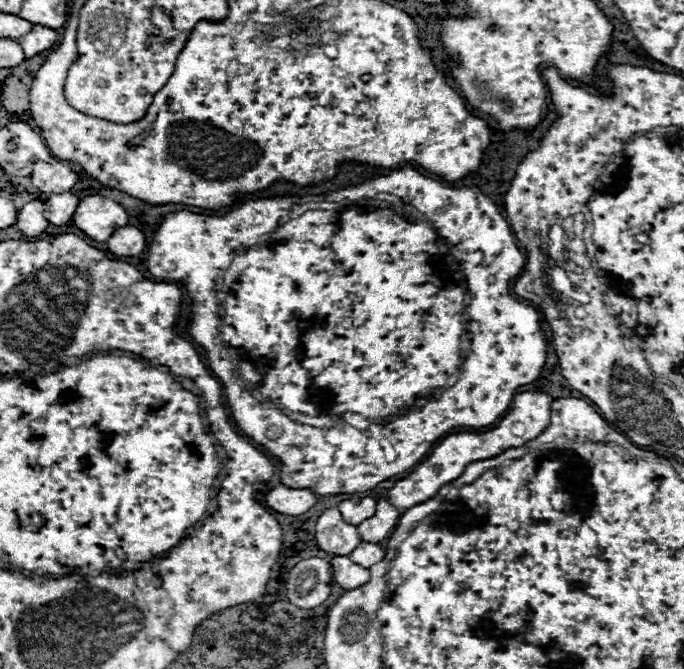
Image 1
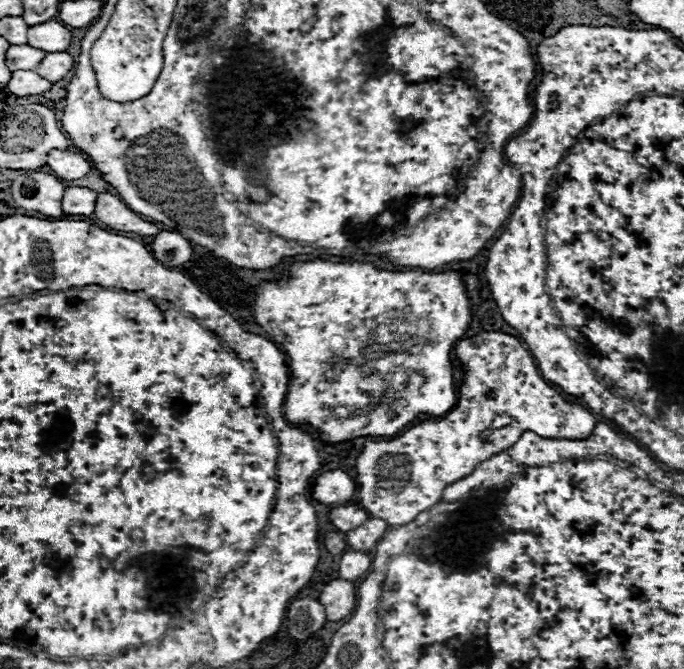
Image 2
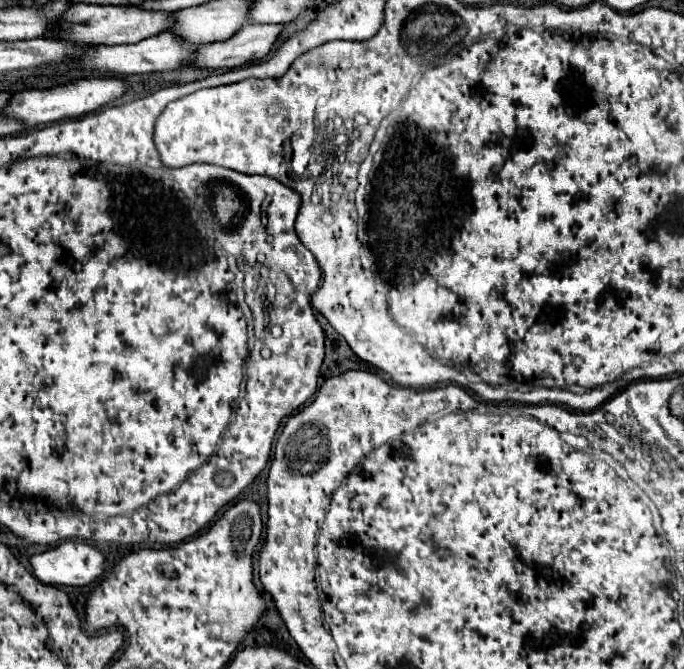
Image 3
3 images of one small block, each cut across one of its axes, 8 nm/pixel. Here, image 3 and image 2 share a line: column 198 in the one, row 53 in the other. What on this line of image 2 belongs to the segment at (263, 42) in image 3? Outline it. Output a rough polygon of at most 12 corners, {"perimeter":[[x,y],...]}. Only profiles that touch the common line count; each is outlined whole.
{"perimeter":[[46,52],[36,74],[62,80],[74,66],[68,52]]}

